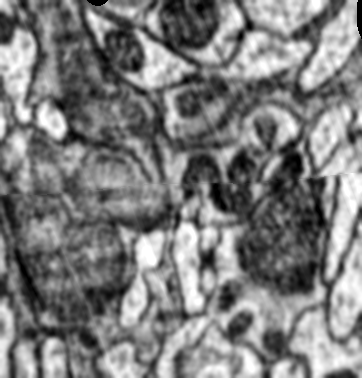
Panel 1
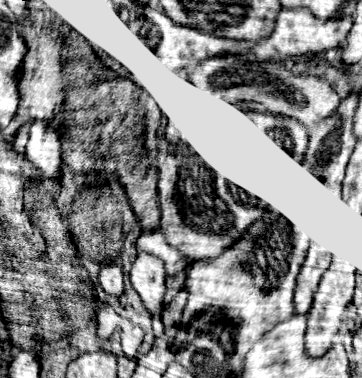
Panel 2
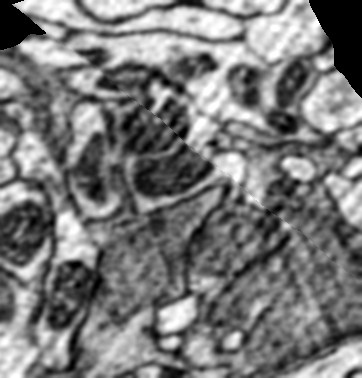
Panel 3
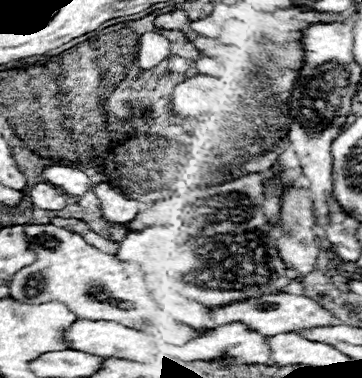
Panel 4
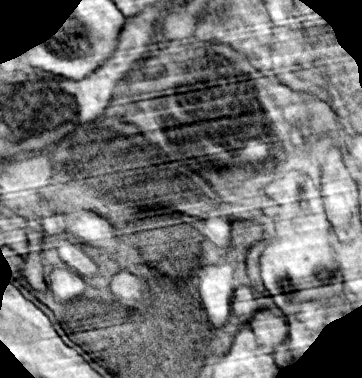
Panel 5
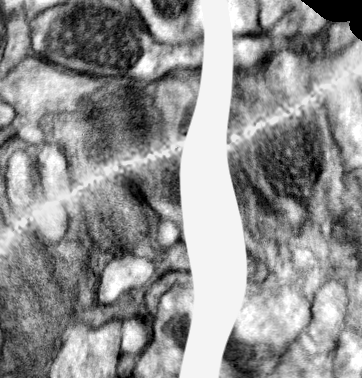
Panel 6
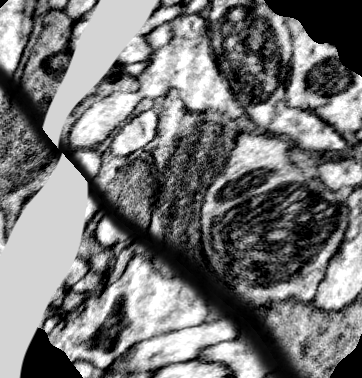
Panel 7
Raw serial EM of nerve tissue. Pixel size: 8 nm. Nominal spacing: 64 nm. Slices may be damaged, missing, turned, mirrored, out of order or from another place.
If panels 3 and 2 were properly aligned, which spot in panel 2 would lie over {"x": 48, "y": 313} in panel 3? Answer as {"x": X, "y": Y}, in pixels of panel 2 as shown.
{"x": 124, "y": 0}

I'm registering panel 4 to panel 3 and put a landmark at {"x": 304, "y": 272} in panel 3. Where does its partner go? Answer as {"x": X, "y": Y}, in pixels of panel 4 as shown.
{"x": 78, "y": 124}

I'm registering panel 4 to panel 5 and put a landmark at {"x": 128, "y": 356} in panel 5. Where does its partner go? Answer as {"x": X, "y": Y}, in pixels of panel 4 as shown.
{"x": 63, "y": 77}

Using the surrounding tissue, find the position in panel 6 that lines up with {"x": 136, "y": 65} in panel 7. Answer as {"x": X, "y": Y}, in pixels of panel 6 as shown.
{"x": 10, "y": 127}

